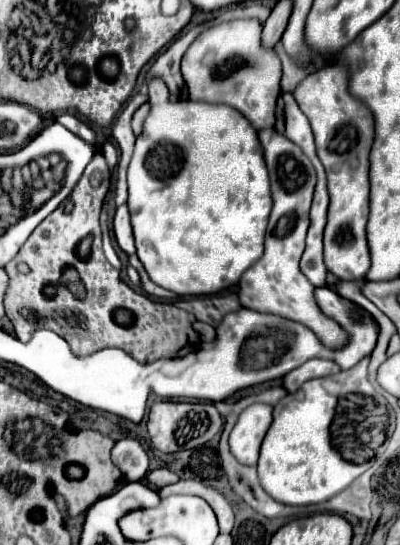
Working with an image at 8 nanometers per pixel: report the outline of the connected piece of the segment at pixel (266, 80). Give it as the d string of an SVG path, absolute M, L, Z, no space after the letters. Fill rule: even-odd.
M235 19L235 21L223 21L219 25L213 25L211 29L205 29L199 33L199 37L191 43L187 53L181 61L181 73L189 91L191 101L205 101L205 103L223 103L247 117L251 121L253 129L261 131L267 127L273 127L275 123L275 103L279 97L279 79L281 79L281 61L273 47L263 47L261 43L263 25L259 19Z

